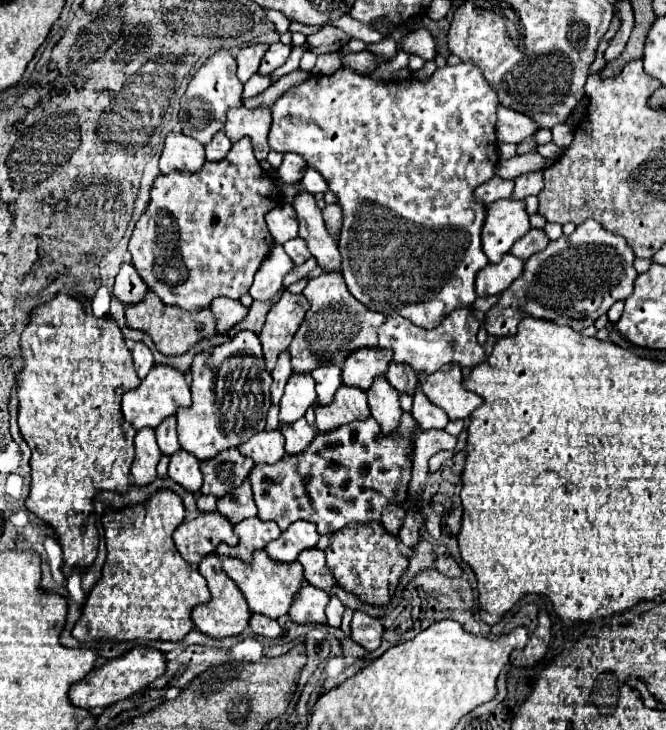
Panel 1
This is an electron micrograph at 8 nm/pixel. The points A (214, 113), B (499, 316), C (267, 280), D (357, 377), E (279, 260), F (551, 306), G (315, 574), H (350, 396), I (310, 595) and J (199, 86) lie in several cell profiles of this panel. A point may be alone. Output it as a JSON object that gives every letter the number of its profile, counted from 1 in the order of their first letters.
{"A":1,"B":2,"C":3,"D":4,"E":3,"F":2,"G":5,"H":6,"I":7,"J":1}

